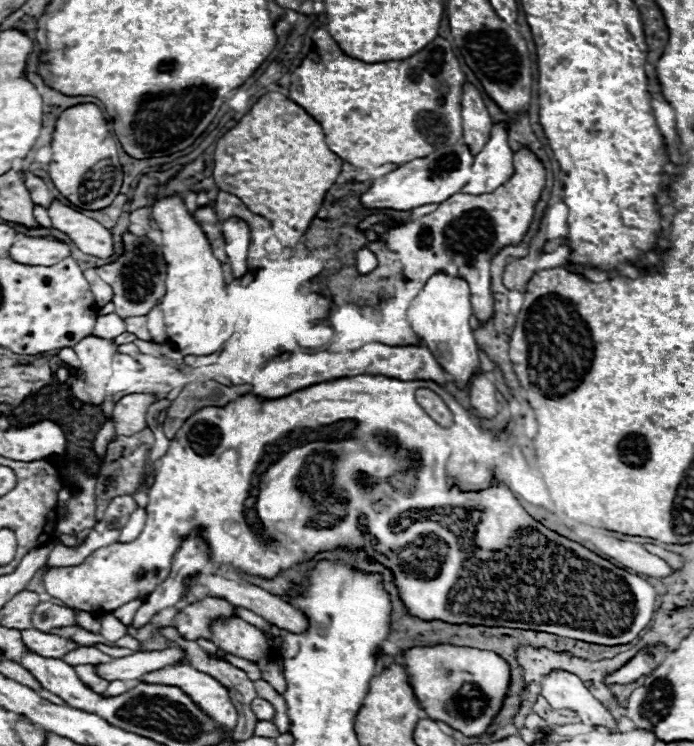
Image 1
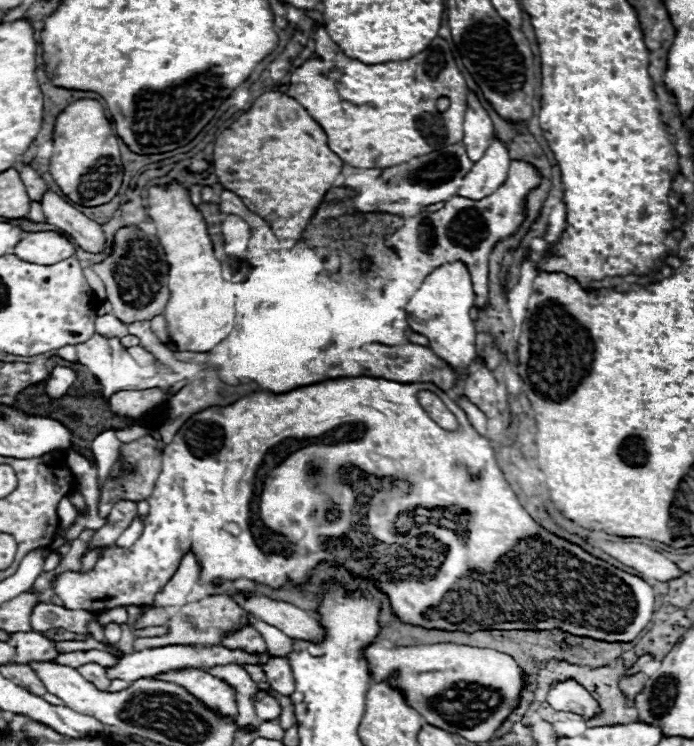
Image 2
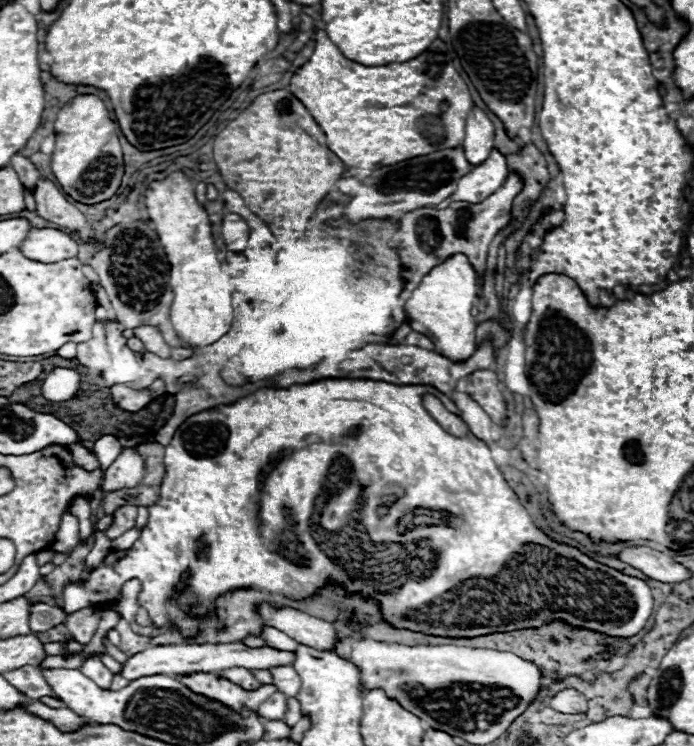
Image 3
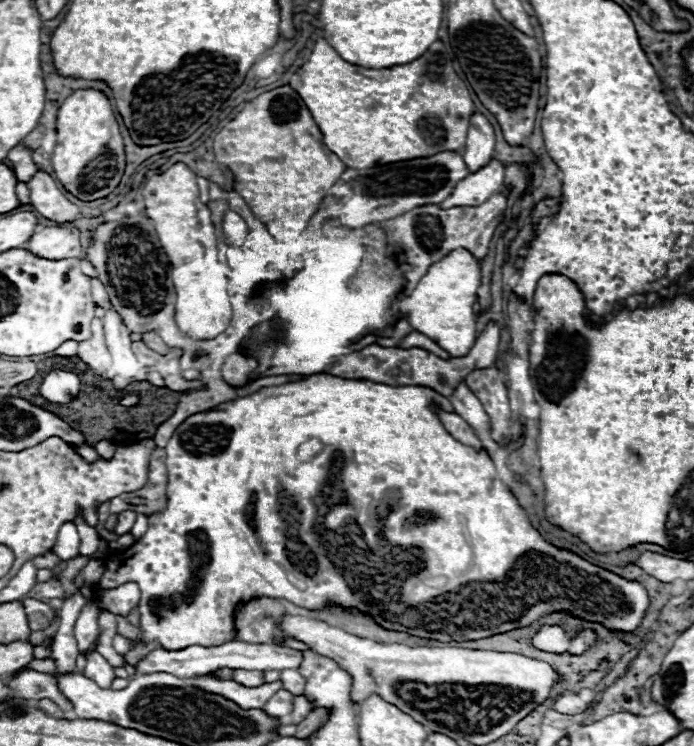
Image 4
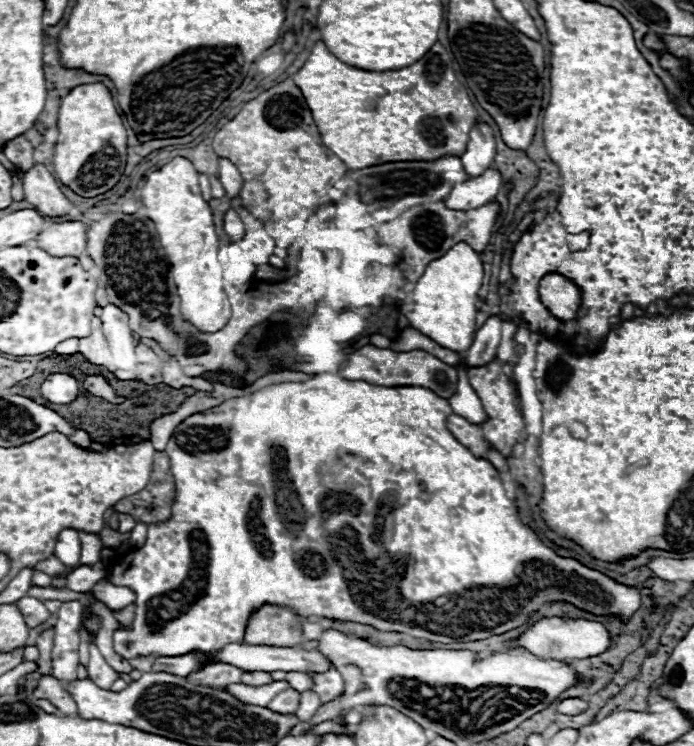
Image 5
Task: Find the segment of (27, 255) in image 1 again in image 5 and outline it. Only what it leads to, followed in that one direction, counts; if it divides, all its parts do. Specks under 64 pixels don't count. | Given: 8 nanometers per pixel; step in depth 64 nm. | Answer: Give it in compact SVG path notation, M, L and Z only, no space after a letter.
M80 220L72 222L54 222L46 230L42 230L34 244L42 250L46 250L52 256L82 256L86 250L86 240L88 240L88 226Z

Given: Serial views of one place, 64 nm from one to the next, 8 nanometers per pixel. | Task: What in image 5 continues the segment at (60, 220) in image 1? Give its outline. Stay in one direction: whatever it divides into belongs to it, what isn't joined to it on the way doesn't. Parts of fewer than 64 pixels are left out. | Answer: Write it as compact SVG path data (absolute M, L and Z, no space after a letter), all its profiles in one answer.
M34 164L30 170L20 172L14 166L14 174L22 182L24 200L34 204L40 214L46 216L64 216L70 212L72 204L58 188L56 178L46 170L44 164Z

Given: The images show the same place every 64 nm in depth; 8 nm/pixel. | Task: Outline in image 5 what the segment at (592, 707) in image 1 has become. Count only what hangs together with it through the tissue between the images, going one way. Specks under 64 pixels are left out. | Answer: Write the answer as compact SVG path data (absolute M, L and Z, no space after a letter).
M568 698L568 700L562 700L558 704L558 712L562 712L562 714L576 716L576 714L582 714L586 710L588 710L588 702L584 702L580 698Z

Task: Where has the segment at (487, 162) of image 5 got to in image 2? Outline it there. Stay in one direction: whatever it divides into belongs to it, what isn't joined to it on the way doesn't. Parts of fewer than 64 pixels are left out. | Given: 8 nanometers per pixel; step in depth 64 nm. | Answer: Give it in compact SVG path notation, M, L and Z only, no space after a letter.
M474 92L468 94L468 110L464 116L464 148L472 162L478 162L486 146L494 140L494 127L488 112L480 106Z

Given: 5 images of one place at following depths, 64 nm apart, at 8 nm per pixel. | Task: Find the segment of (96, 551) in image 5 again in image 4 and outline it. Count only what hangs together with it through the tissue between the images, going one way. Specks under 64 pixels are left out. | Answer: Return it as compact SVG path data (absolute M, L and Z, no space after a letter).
M76 518L76 526L78 526L78 534L80 534L80 554L88 556L90 560L94 558L98 546L100 546L100 538L98 532L94 528L90 528L88 524L84 524L82 518Z

